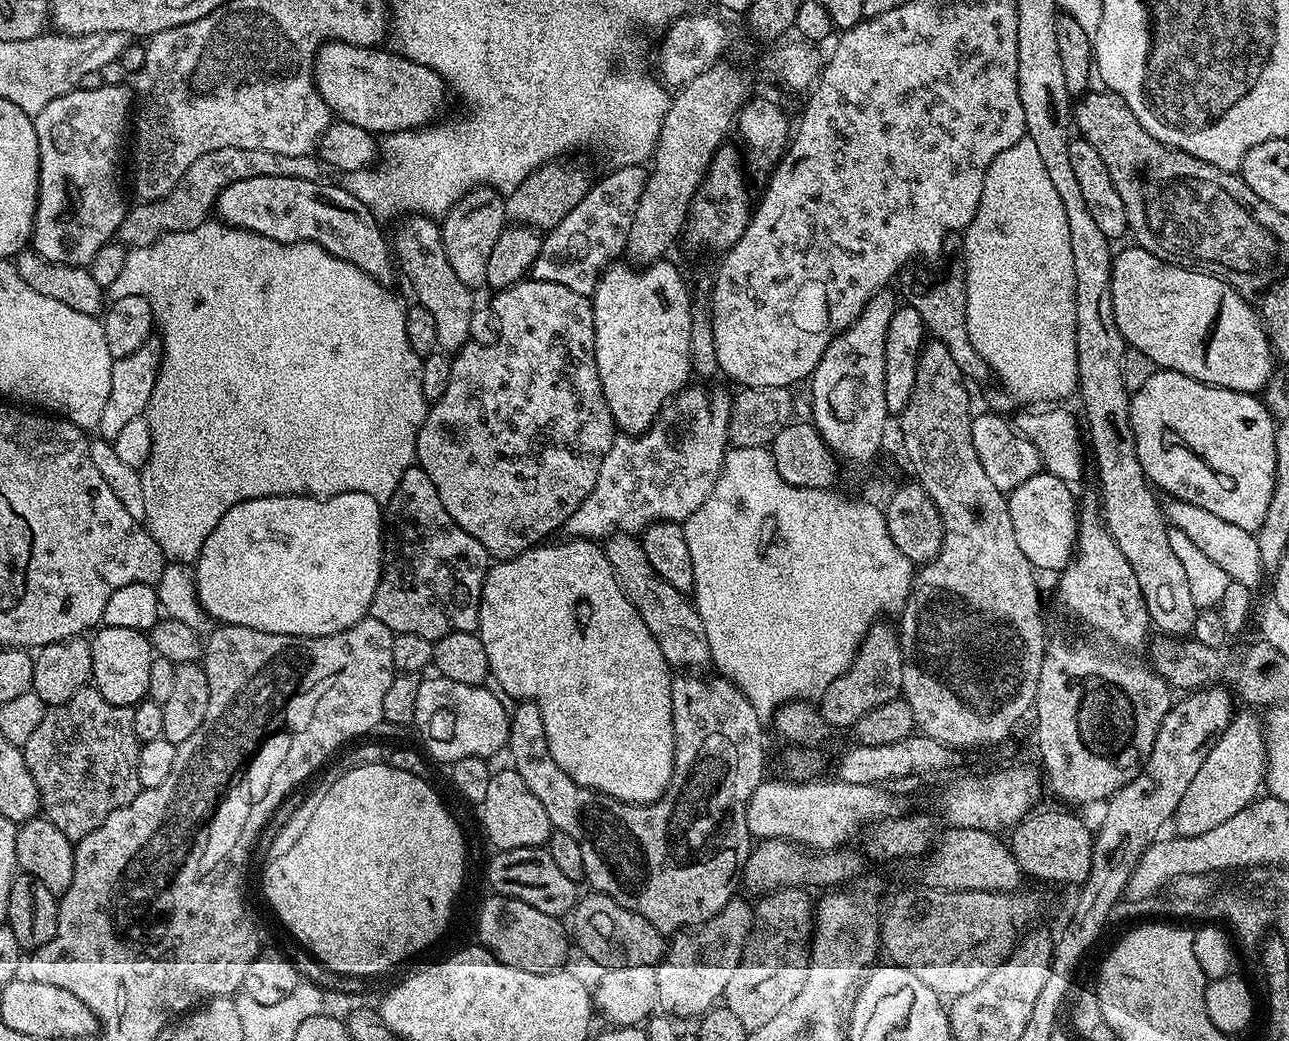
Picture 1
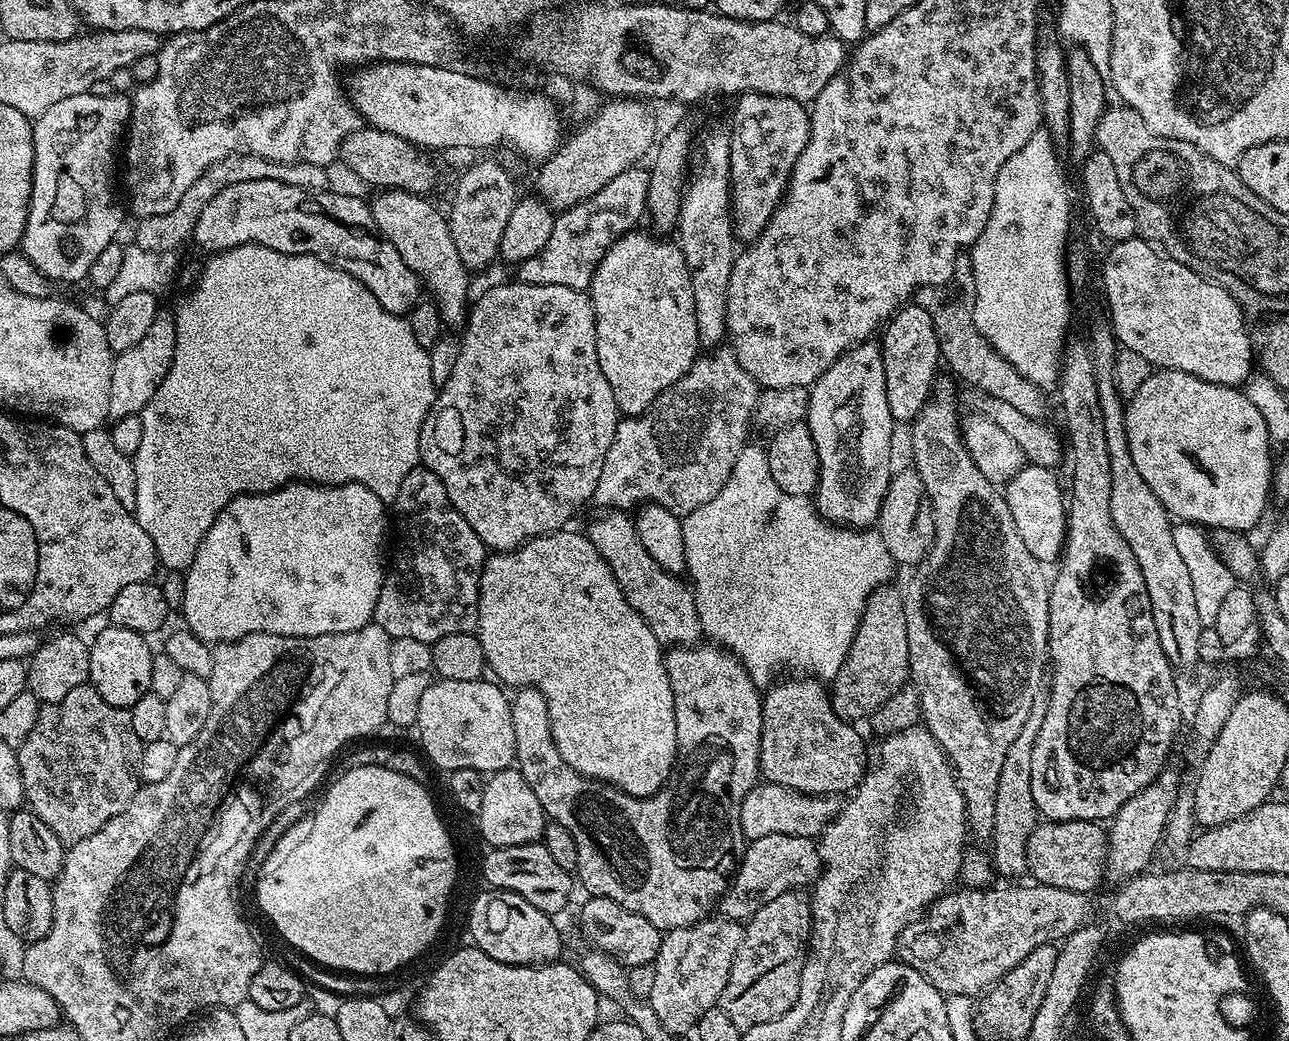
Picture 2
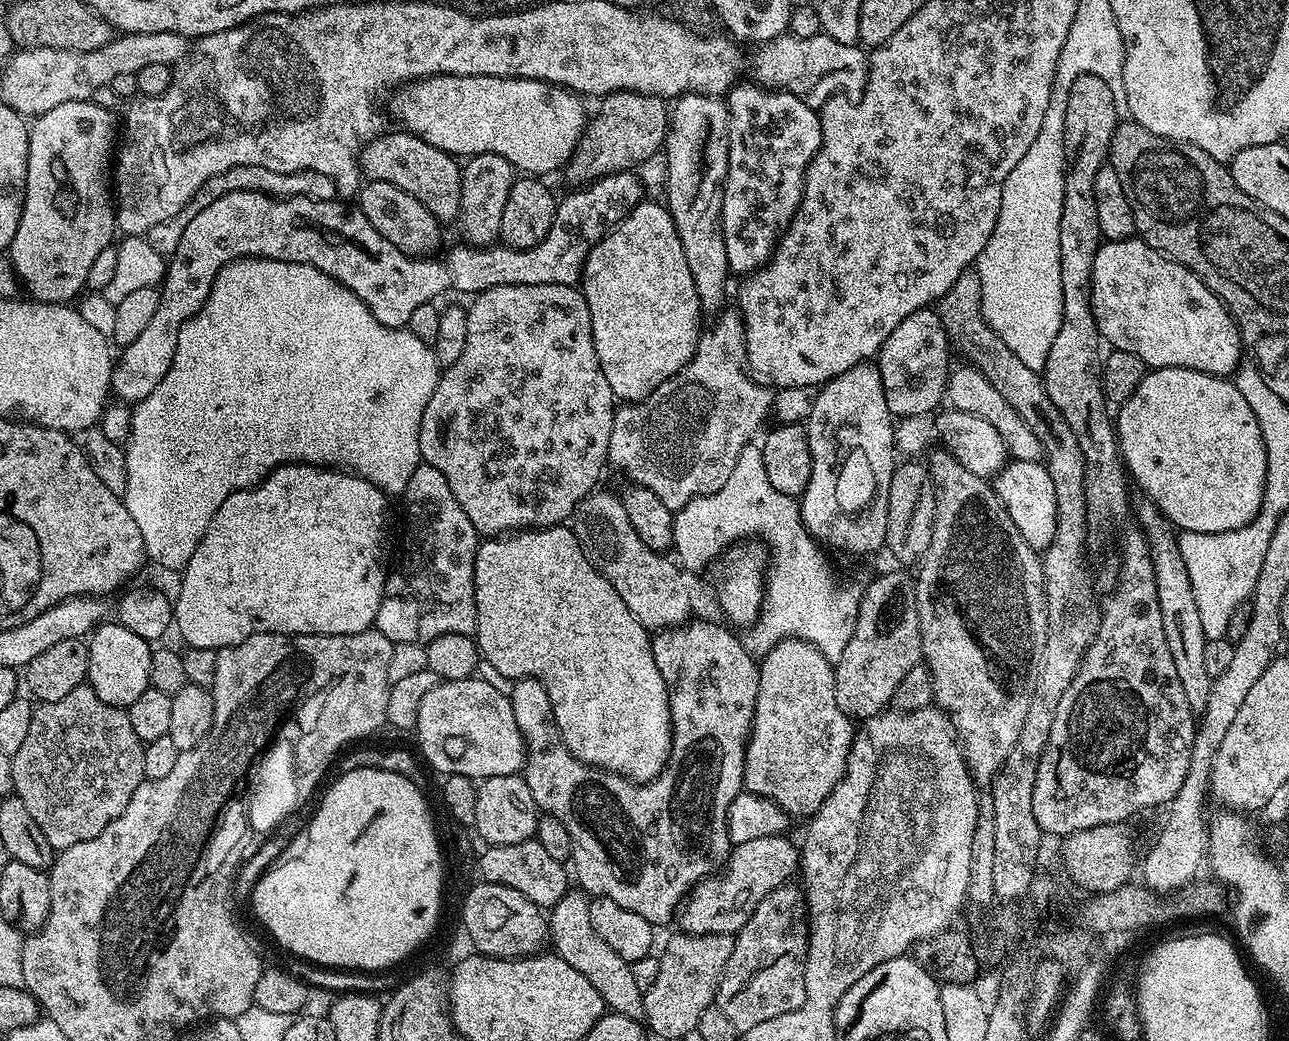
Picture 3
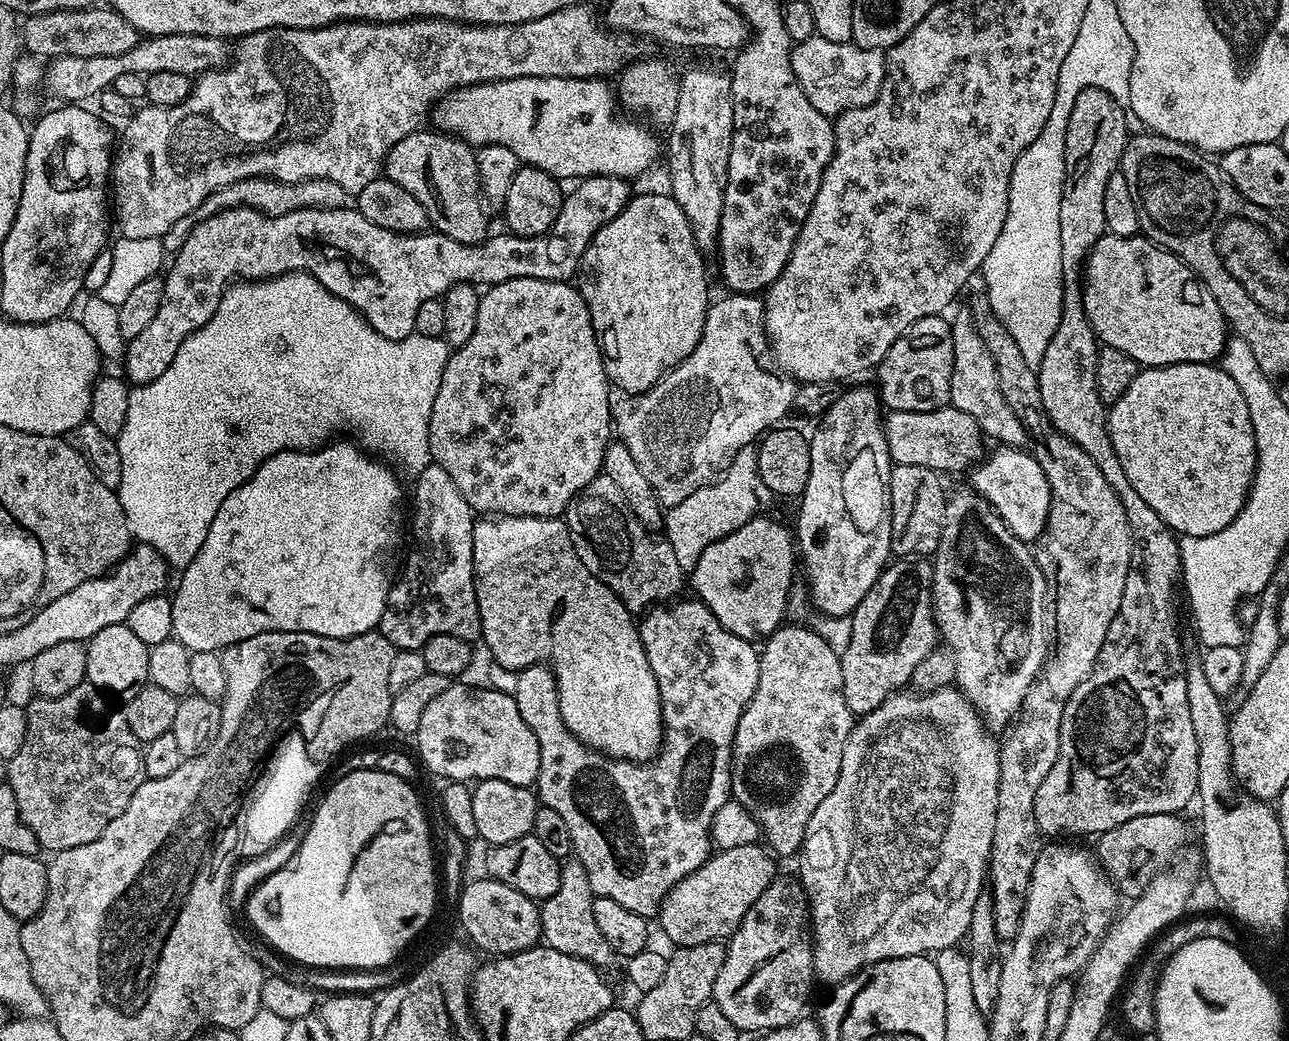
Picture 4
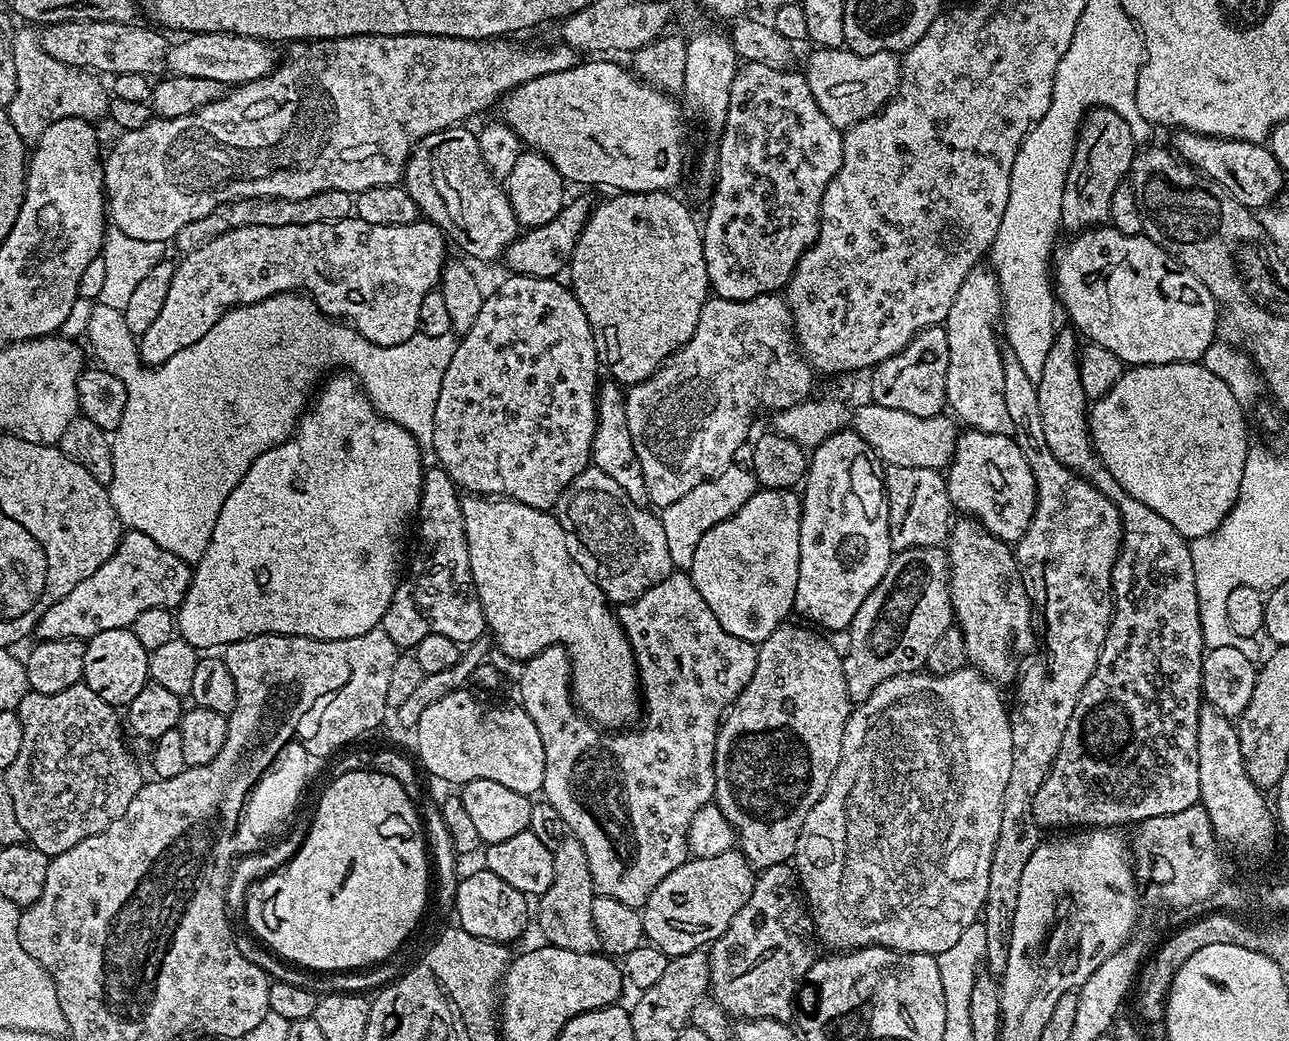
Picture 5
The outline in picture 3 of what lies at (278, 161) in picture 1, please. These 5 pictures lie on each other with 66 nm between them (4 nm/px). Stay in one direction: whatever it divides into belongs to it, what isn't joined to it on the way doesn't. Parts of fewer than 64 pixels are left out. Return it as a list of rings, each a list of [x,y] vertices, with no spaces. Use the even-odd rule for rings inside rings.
[[[234,166],[214,178],[210,178],[206,183],[192,195],[192,201],[184,205],[184,209],[174,218],[166,222],[158,222],[158,226],[150,226],[146,233],[148,245],[152,247],[157,254],[162,257],[171,256],[172,252],[178,246],[178,238],[182,238],[182,230],[211,200],[217,200],[219,196],[226,195],[227,192],[266,192],[271,196],[313,196],[315,200],[335,200],[338,193],[336,184],[326,174],[317,172],[275,172],[266,170],[266,166]]]

